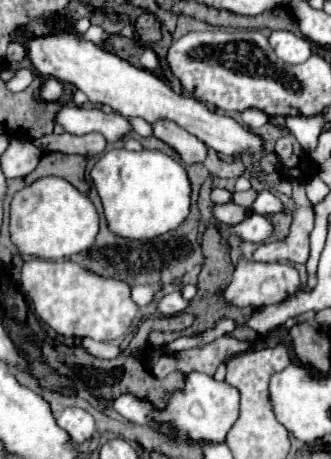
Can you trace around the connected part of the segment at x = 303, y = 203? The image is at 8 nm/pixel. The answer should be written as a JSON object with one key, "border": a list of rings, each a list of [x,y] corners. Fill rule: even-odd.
{"border":[[[292,180],[292,200],[296,204],[290,234],[284,240],[264,242],[254,252],[258,262],[300,262],[306,264],[310,256],[310,232],[314,228],[312,202],[306,198],[304,180]]]}

